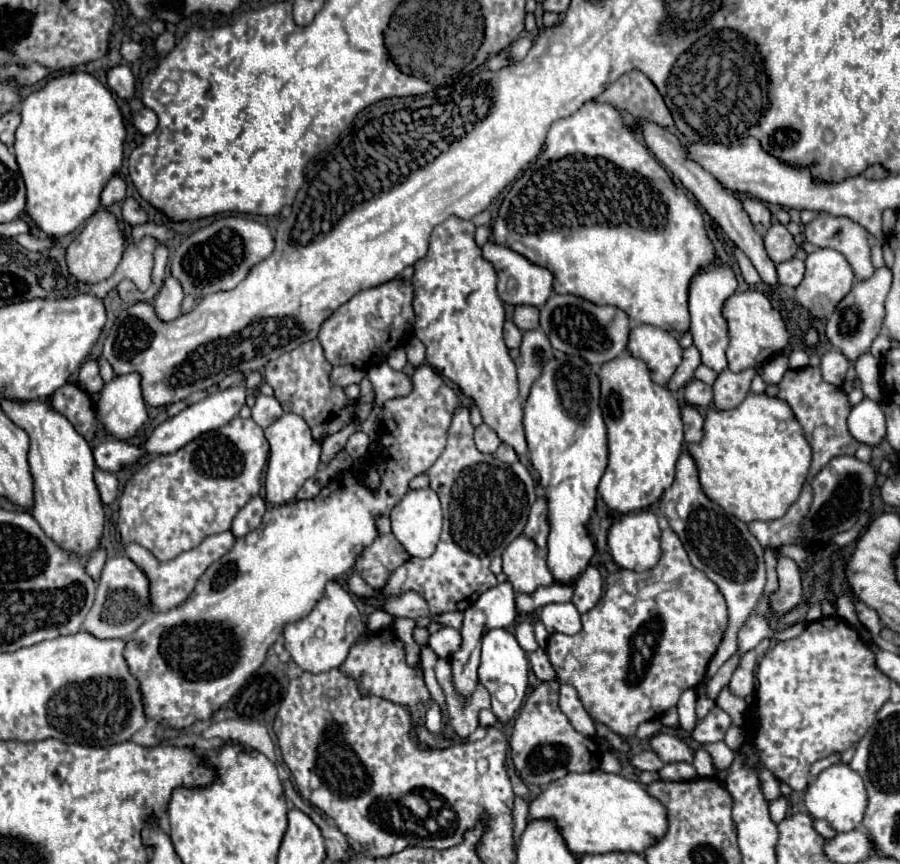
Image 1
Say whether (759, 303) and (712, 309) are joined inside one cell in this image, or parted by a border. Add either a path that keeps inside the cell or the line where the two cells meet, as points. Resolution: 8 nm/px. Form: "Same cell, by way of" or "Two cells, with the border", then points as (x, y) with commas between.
Two cells, with the border (728, 369), (726, 353), (729, 347), (729, 331), (727, 321), (723, 316), (723, 310), (727, 300), (738, 291)

